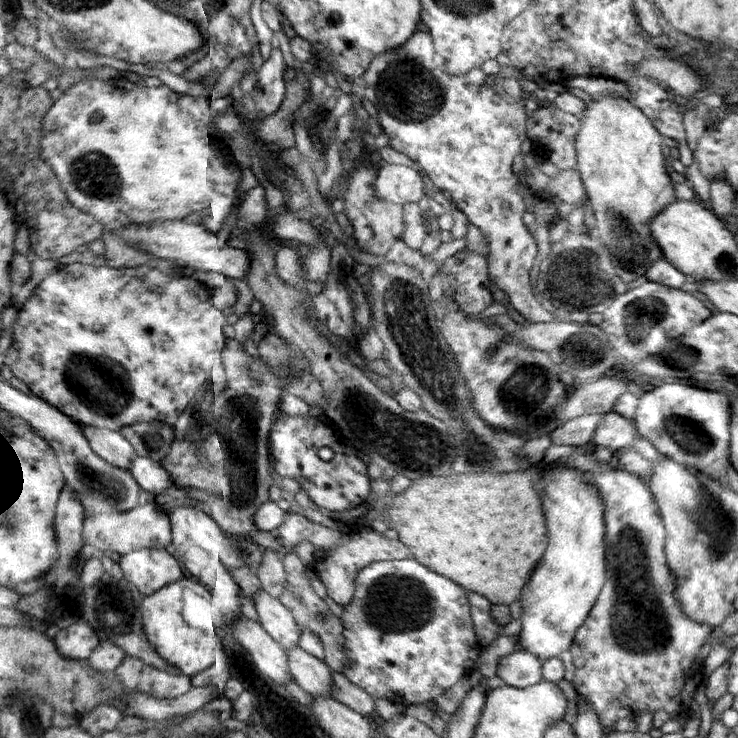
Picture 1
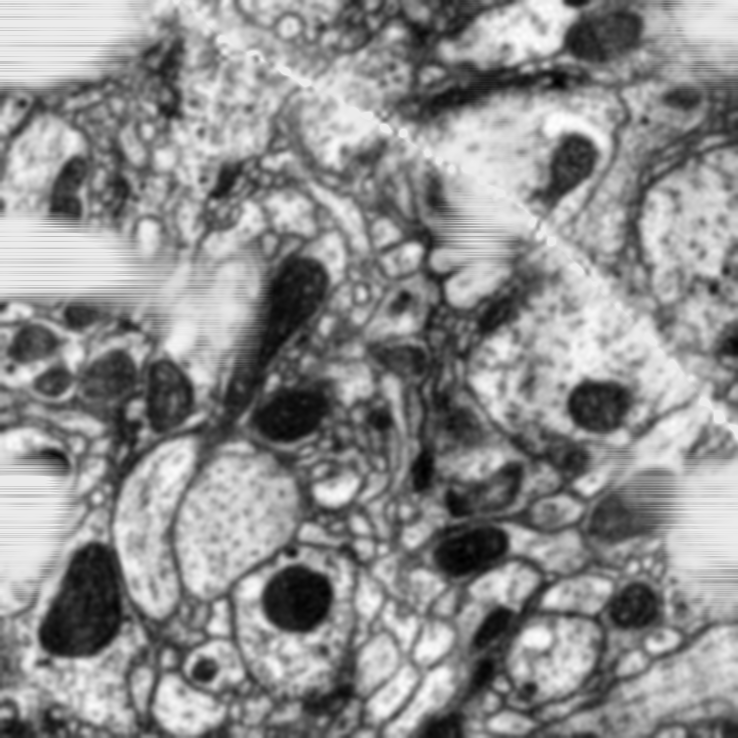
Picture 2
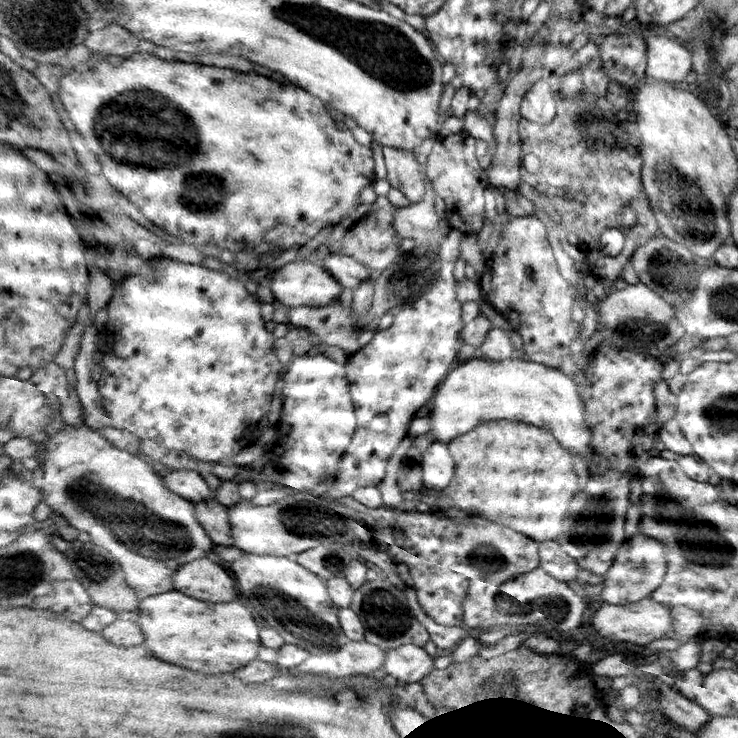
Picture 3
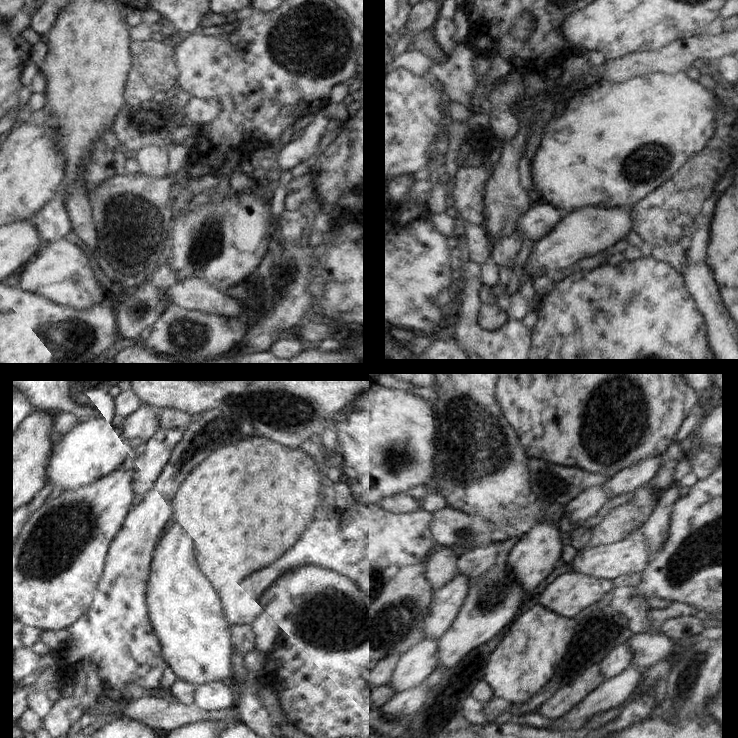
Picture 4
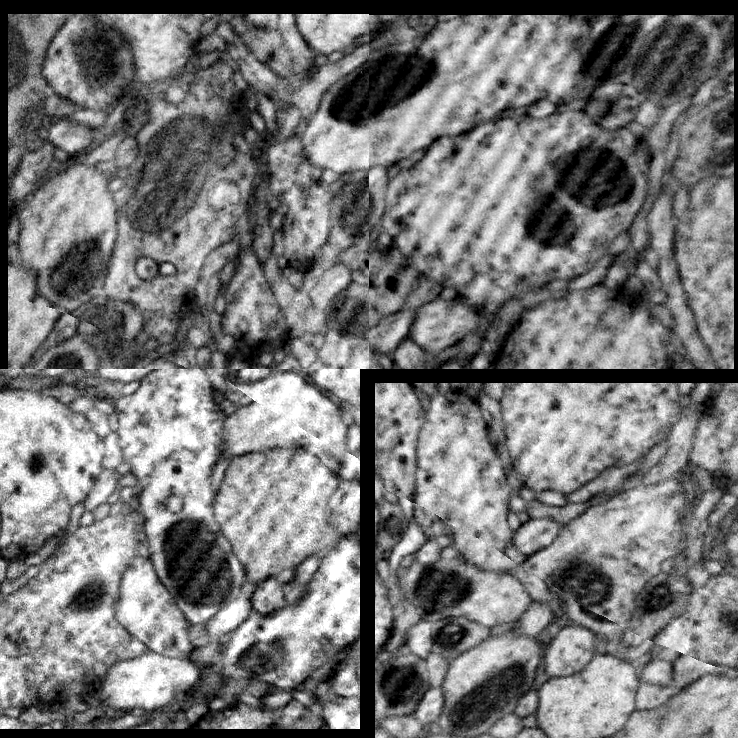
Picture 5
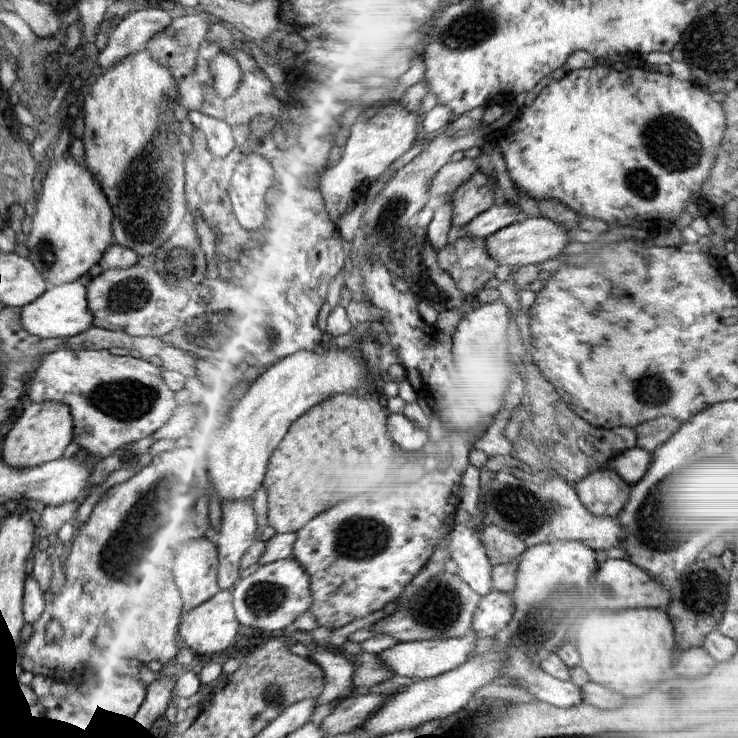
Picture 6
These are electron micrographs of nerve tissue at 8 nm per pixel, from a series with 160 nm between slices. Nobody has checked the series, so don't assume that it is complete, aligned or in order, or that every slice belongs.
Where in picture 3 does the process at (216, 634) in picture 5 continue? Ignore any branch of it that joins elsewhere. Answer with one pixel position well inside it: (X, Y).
(553, 561)

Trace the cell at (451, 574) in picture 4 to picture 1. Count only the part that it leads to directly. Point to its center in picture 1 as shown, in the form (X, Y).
(271, 575)

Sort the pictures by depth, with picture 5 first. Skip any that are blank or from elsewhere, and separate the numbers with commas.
5, 3, 6, 2, 1, 4

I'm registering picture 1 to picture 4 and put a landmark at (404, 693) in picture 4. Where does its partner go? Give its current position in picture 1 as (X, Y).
(302, 681)

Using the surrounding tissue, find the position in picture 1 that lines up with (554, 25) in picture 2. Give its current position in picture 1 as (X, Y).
(126, 28)

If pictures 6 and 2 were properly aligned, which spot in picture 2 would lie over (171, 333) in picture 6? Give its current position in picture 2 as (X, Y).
(68, 394)

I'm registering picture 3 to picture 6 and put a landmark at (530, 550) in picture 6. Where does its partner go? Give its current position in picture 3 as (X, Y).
(292, 554)

